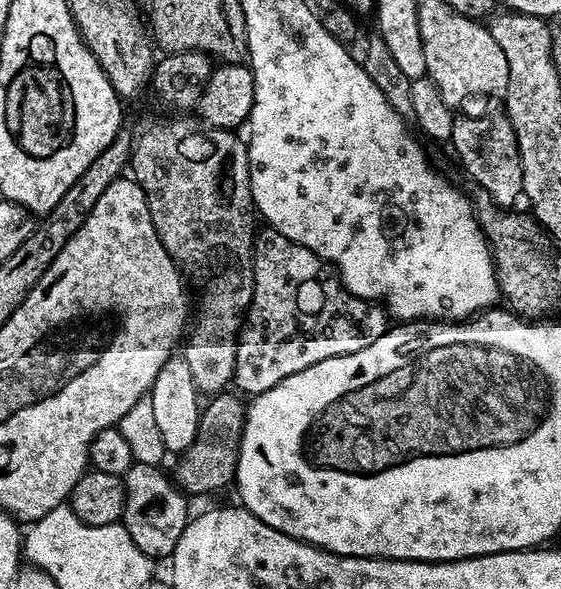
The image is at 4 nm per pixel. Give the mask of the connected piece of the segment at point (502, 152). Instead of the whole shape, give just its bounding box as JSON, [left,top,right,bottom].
[450,114,522,208]

